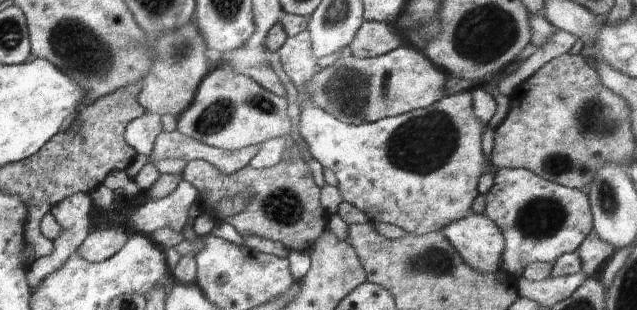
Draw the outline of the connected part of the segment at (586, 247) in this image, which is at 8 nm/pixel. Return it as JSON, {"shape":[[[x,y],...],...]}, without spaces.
{"shape":[[[594,228],[592,232],[584,239],[584,242],[577,248],[580,255],[582,271],[587,277],[594,276],[598,272],[598,268],[613,255],[615,248],[600,240]]]}

